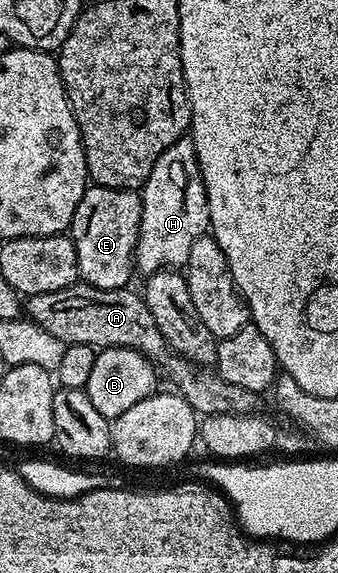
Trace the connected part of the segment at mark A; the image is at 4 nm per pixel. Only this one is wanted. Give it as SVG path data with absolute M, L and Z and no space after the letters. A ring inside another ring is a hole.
M76 283L61 291L27 297L25 313L30 321L49 331L49 335L57 335L64 346L92 345L96 351L113 347L139 350L148 361L158 366L162 376L164 373L175 384L172 385L174 392L187 400L196 414L249 417L260 412L260 394L233 383L225 383L218 372L201 372L200 366L173 352L165 335L161 335L161 327L157 327L157 319L153 319L153 311L149 311L142 296L136 290L134 293L131 287L98 289L92 285Z

